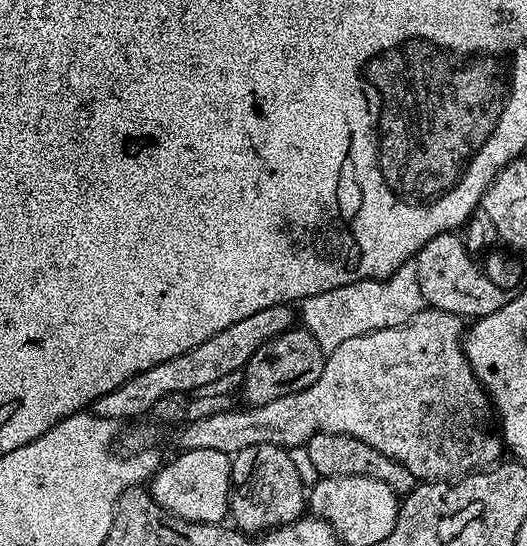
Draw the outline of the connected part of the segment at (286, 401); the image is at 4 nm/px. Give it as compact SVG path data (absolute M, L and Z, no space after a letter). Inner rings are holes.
M424 307L407 324L341 342L341 346L326 353L321 378L305 390L273 398L273 402L210 414L200 421L186 421L178 429L178 447L183 450L221 450L228 454L245 450L245 446L262 444L290 450L306 445L315 432L328 432L369 442L373 450L381 450L381 454L401 462L401 466L405 466L405 470L419 482L450 482L486 470L500 463L502 456L499 455L504 455L505 445L493 427L491 397L473 374L463 353L464 339L465 324L460 317L445 310Z

